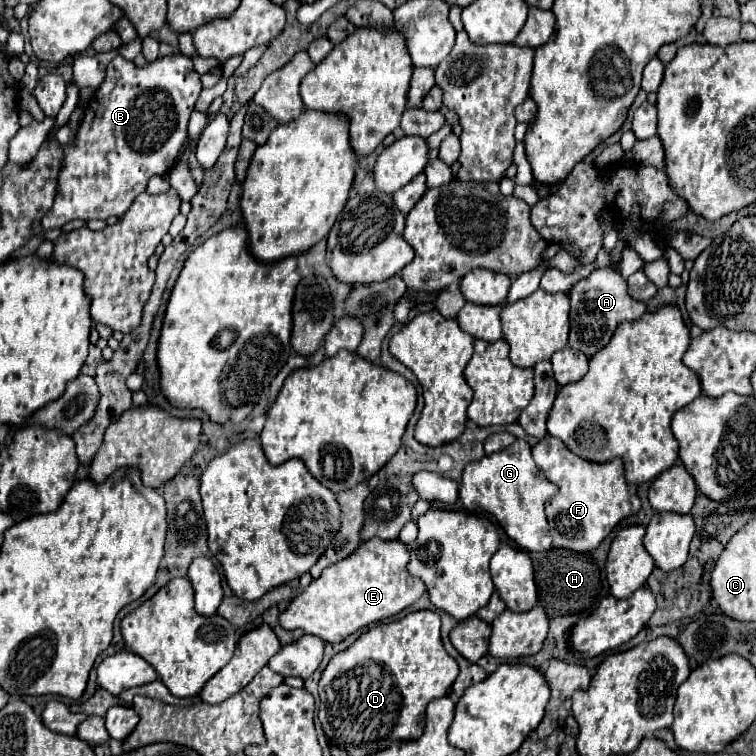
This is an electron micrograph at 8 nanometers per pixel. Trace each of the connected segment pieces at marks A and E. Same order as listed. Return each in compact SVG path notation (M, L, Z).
M603 268L603 270L591 272L587 278L579 280L571 288L569 296L571 296L569 346L583 352L587 358L591 358L595 352L599 352L609 342L609 338L613 336L619 322L637 320L645 312L645 304L633 300L627 294L627 282L613 268Z
M373 538L373 540L361 542L359 550L355 550L355 554L351 554L351 558L345 558L343 562L329 566L299 596L295 596L291 600L291 604L279 614L281 628L285 628L285 630L301 628L305 634L313 634L313 636L319 636L323 642L337 644L337 642L345 640L349 634L361 630L363 626L369 626L373 622L399 614L401 610L405 610L407 606L417 602L421 598L421 594L425 592L425 584L407 572L407 562L409 562L409 550L399 540L385 542L385 540Z

